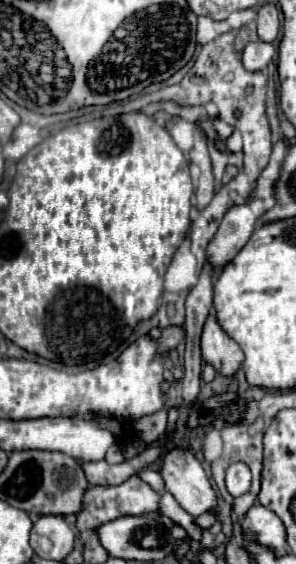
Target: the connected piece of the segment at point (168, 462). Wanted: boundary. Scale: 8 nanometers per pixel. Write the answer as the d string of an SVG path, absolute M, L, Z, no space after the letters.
M167 449L159 461L159 473L165 481L165 489L187 513L197 517L201 511L213 511L217 503L215 491L191 449Z

